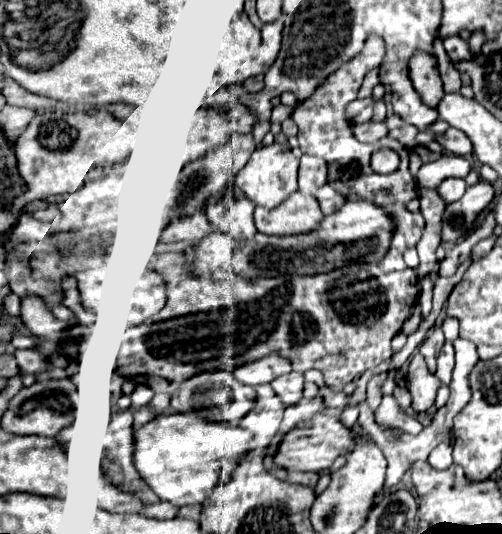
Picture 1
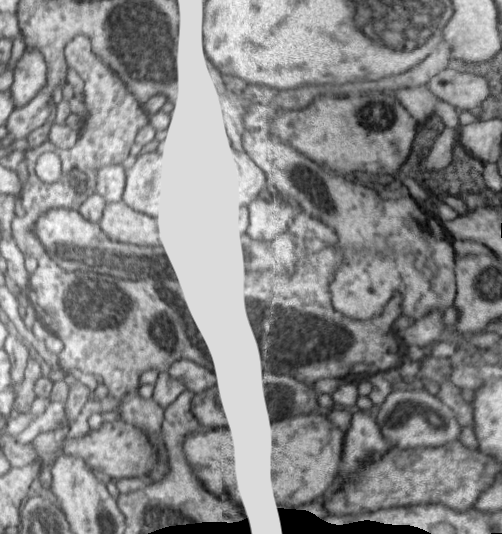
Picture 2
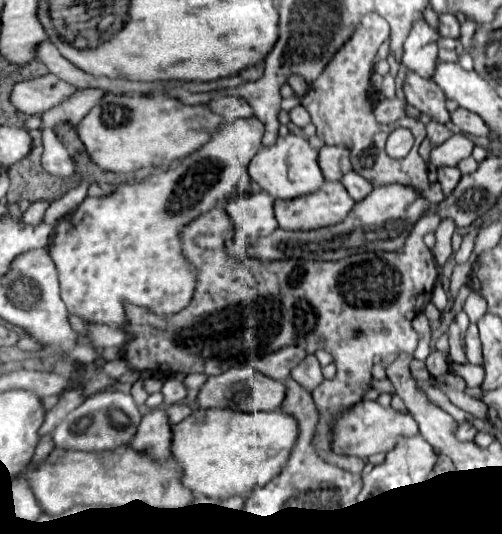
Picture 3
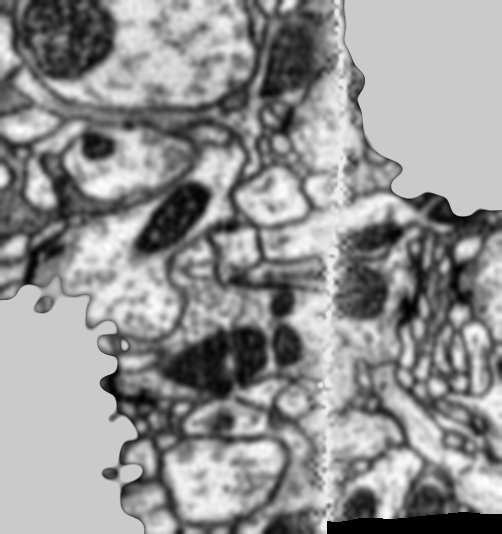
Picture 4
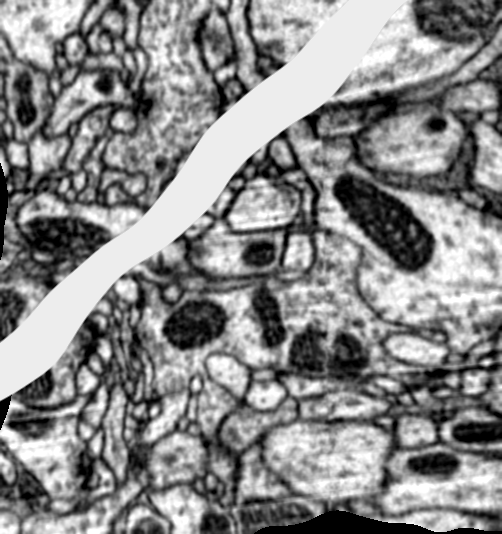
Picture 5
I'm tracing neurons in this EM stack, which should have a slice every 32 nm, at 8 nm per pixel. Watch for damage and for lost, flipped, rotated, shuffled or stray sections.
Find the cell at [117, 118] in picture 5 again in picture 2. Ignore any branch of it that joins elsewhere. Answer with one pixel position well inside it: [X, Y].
[61, 136]

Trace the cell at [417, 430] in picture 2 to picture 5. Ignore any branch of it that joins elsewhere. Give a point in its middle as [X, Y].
[471, 430]

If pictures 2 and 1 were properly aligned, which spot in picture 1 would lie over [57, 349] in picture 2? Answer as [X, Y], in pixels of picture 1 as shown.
[398, 346]

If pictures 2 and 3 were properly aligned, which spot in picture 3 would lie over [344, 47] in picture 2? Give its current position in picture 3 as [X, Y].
[140, 44]

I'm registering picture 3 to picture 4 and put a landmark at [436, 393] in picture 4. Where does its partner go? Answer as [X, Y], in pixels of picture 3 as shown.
[452, 387]

